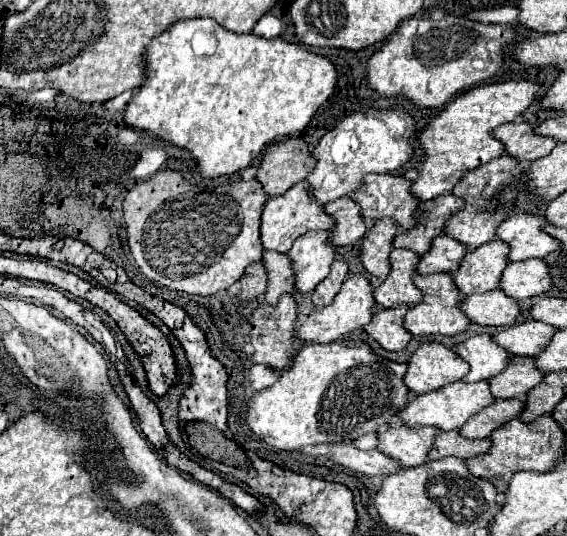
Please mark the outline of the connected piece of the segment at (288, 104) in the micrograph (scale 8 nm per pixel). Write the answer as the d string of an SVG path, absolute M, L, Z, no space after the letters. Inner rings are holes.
M197 18L197 20L177 20L173 22L163 34L159 34L155 40L151 40L145 48L145 82L139 86L139 90L131 96L131 100L127 102L125 106L125 114L123 114L123 122L131 128L137 128L137 130L143 130L147 132L149 136L157 138L157 140L163 140L165 144L171 144L171 146L177 146L177 148L183 148L191 154L191 158L195 160L197 164L197 170L203 178L217 178L217 176L227 176L227 174L235 174L237 170L249 166L257 156L259 152L279 140L279 138L285 138L289 134L295 134L295 132L301 132L309 120L313 118L313 114L317 112L317 108L321 104L325 104L329 100L329 96L333 94L335 90L335 82L337 82L337 72L333 68L333 64L325 58L325 56L319 56L319 54L313 54L309 52L305 46L301 44L291 44L291 42L285 42L281 38L275 38L275 40L265 40L265 38L259 38L259 36L253 36L253 34L235 34L235 32L229 32L225 30L223 26L219 26L215 20L211 18Z

